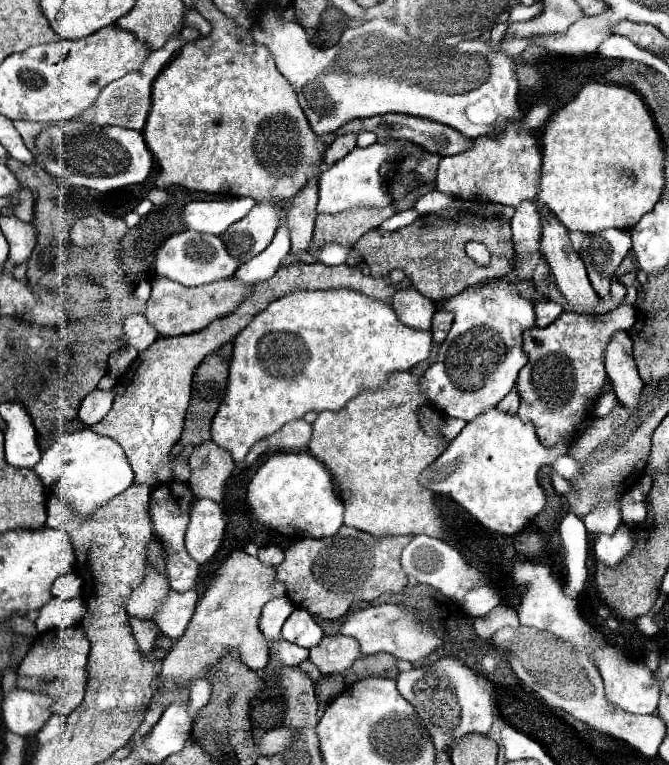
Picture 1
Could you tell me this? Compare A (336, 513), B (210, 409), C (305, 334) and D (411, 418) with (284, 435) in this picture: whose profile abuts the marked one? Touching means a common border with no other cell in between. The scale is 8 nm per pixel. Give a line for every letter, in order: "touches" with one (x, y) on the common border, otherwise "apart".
A: touches (288, 453)
B: apart
C: touches (284, 426)
D: touches (311, 437)

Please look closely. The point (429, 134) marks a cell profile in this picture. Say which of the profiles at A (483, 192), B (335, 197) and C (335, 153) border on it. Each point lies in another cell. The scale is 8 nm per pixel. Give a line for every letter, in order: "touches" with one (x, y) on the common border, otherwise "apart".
A: touches (458, 152)
B: touches (395, 139)
C: touches (341, 134)

